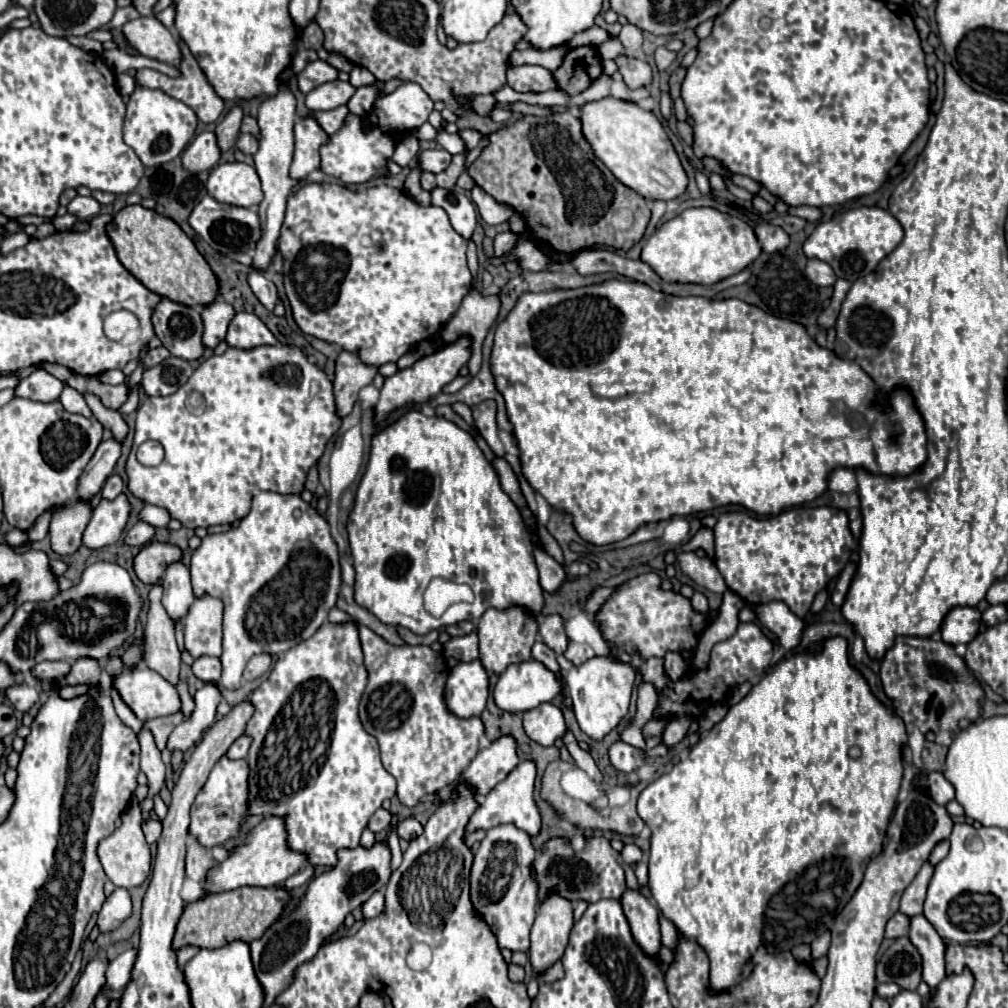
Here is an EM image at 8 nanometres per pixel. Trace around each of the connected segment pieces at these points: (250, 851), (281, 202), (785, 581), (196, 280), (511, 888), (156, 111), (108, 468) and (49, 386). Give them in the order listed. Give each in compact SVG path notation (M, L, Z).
M265 817L247 837L245 845L235 847L233 855L223 861L217 869L211 871L207 877L209 889L215 891L231 891L239 887L269 887L269 885L279 885L283 883L289 875L301 871L305 865L309 865L309 857L305 851L295 851L291 849L287 841L287 821L285 817Z
M289 71L281 75L283 85L275 97L263 99L259 105L259 127L261 127L261 141L259 141L259 151L255 153L255 169L261 177L263 193L265 199L259 203L259 219L261 219L261 231L263 237L257 243L255 255L253 255L253 267L255 269L267 269L273 253L275 253L275 241L279 237L279 229L285 217L285 205L287 197L291 195L291 189L299 183L297 179L289 177L289 165L291 165L291 155L293 155L293 121L295 121L295 97L291 91L287 91L287 79Z
M793 507L763 519L741 511L723 513L713 533L715 565L733 593L753 605L783 601L801 619L815 595L841 573L855 551L847 513L831 507Z
M141 205L121 209L109 223L109 237L119 261L151 291L187 307L207 307L219 295L219 279L175 221Z
M497 825L487 831L473 859L473 907L481 913L481 917L485 917L485 921L489 921L493 933L497 935L499 947L507 947L511 951L529 949L529 931L539 905L539 885L533 871L535 857L537 851L533 849L529 833L517 829L515 825Z
M139 85L135 87L135 93L127 103L123 137L125 143L133 147L133 151L137 153L137 157L145 167L161 165L181 155L183 149L189 145L189 141L195 137L195 129L197 129L197 115L191 107L169 97L159 89L141 89Z
M115 439L103 441L97 447L93 459L85 467L85 471L77 483L77 497L81 501L91 501L101 491L105 479L113 473L119 455L121 455L121 445Z
M37 369L31 375L19 379L19 385L15 387L15 397L47 403L47 401L59 399L61 389L63 389L63 383L57 377L53 377L45 369Z

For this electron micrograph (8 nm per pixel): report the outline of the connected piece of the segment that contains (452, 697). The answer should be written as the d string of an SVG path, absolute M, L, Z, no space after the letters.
M481 661L457 663L445 685L445 705L457 717L475 717L485 709L489 695L487 671Z

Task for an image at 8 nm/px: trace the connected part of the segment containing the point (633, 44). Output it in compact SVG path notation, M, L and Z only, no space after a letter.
M627 23L627 25L623 25L623 29L621 29L621 33L619 33L619 41L623 43L623 55L625 57L631 57L633 53L637 53L639 51L639 47L641 47L641 43L643 43L643 37L641 37L641 31L635 27L635 25L631 25L631 23Z

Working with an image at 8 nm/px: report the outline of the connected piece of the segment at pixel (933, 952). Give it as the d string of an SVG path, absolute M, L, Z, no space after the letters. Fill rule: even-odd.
M923 917L909 919L909 941L917 947L923 965L923 981L935 989L945 979L945 943L935 927Z

